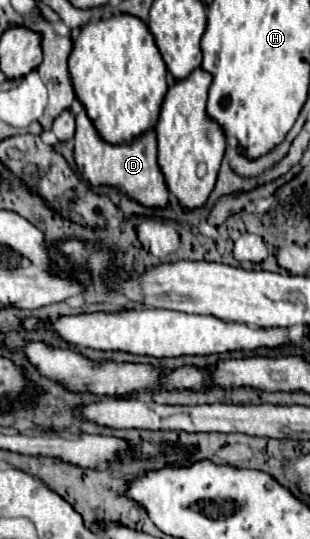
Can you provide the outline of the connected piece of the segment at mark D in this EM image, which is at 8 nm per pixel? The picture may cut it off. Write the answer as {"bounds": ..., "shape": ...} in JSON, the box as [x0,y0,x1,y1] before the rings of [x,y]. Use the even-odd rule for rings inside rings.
{"bounds":[73,108,169,206],"shape":[[[85,108],[77,114],[77,130],[73,140],[73,152],[75,162],[81,170],[81,174],[95,186],[107,184],[117,186],[125,194],[129,194],[133,200],[145,204],[145,206],[167,206],[169,202],[169,188],[165,184],[165,176],[157,164],[157,138],[153,130],[143,132],[131,142],[125,144],[111,144],[103,140],[95,124],[89,120]]]}

